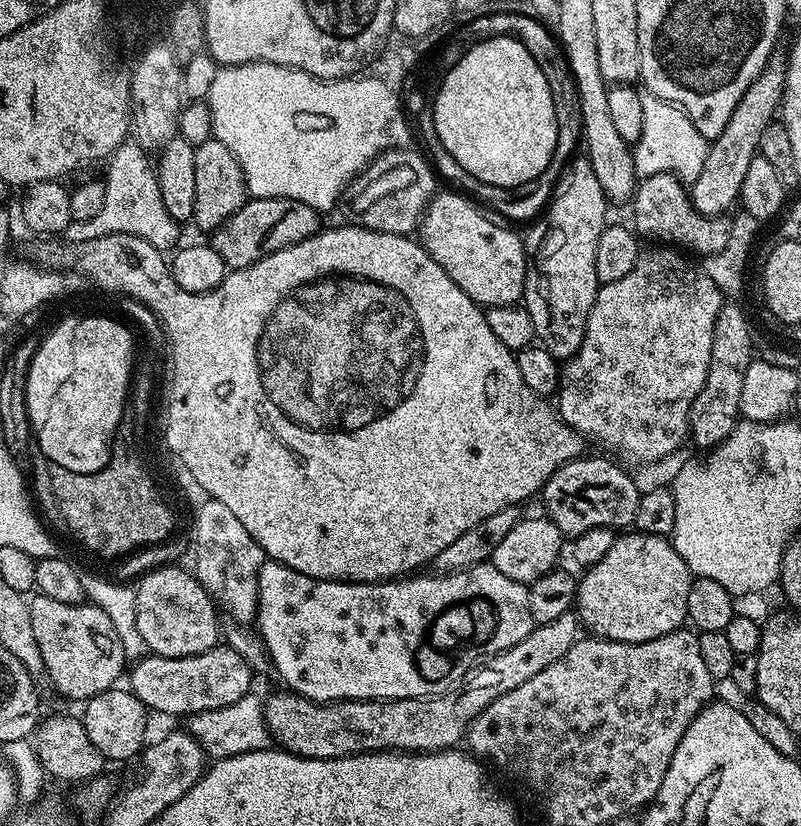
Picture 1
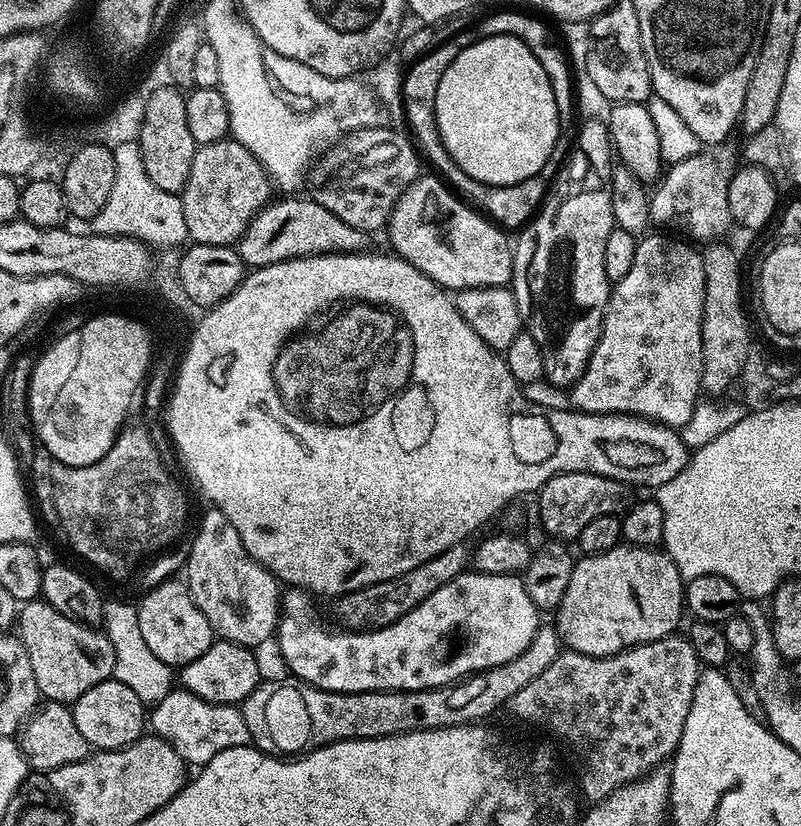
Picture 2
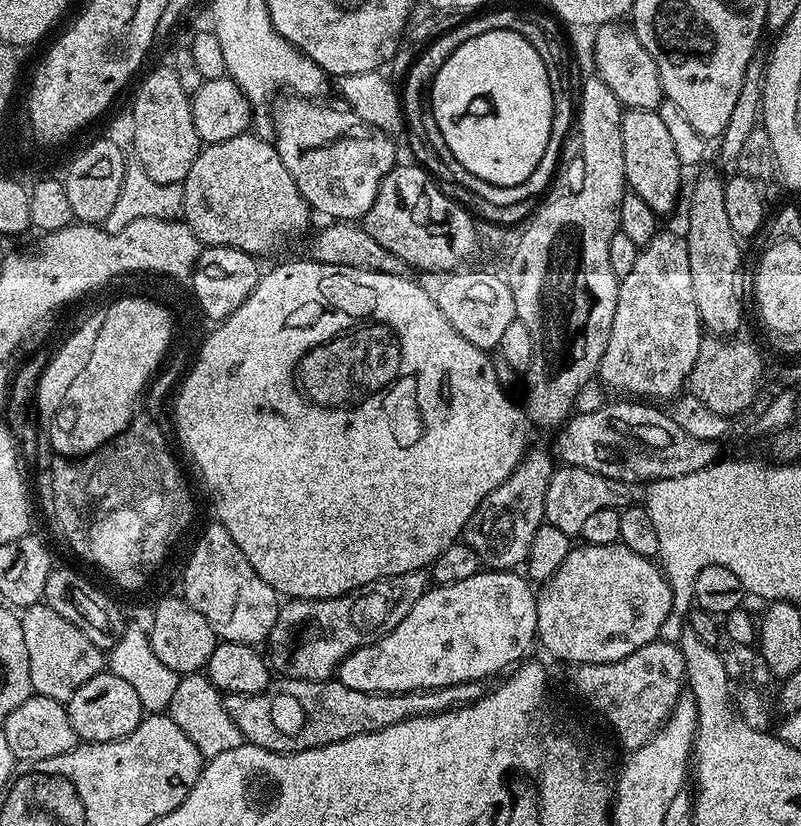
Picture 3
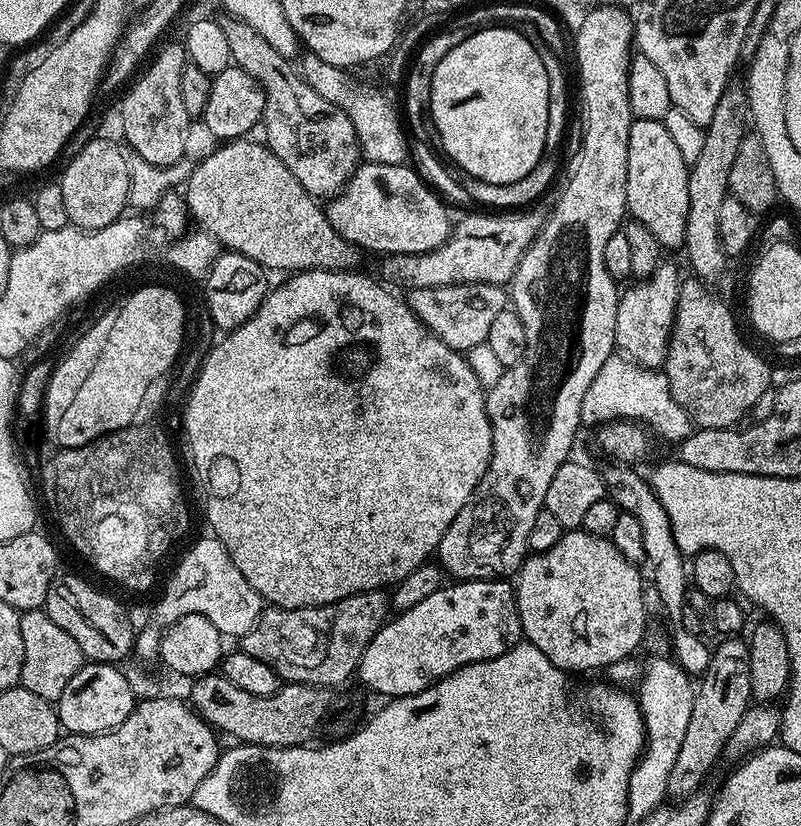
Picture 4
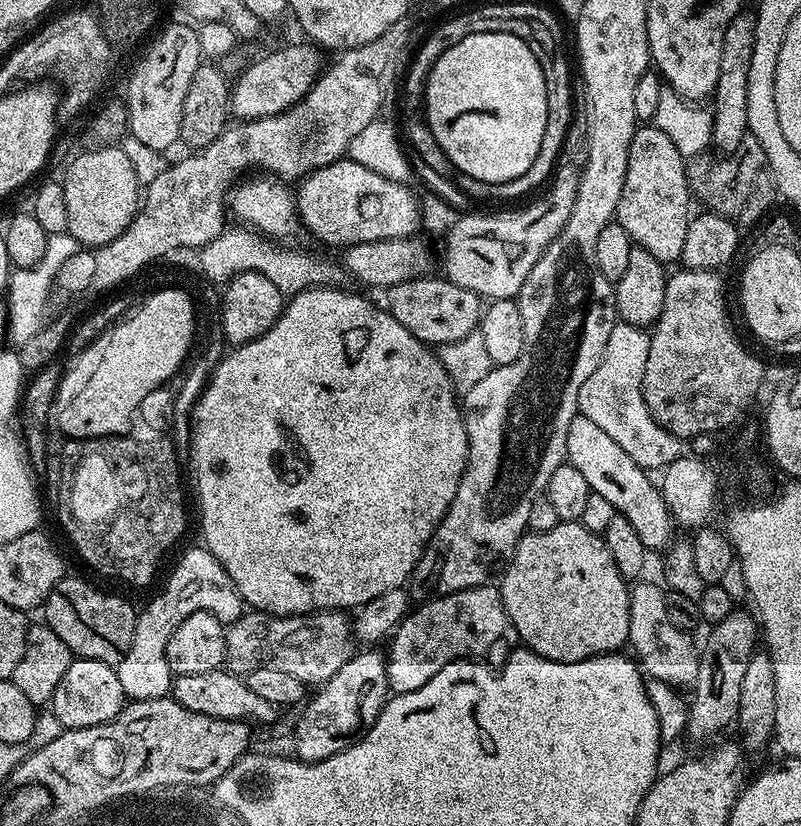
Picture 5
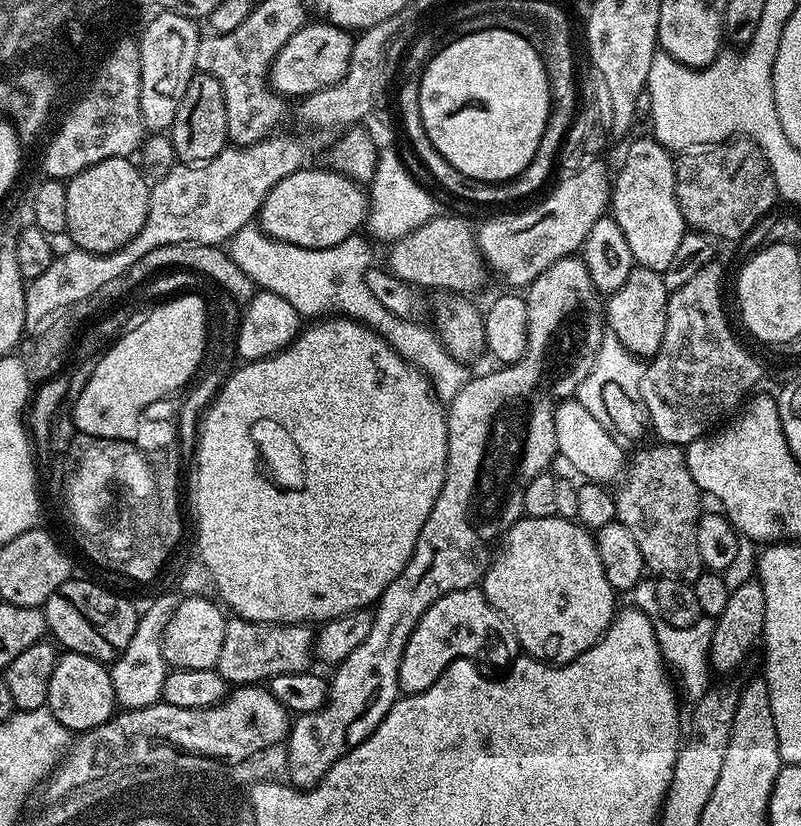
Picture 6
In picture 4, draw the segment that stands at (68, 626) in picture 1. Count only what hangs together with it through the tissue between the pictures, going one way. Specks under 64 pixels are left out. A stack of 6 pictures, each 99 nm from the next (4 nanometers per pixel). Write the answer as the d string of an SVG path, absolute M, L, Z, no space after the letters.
M42 610L23 613L20 629L24 647L20 684L26 690L38 694L38 698L55 702L62 690L66 690L66 682L70 682L70 678L74 678L74 674L78 674L78 670L86 663L86 657L78 642L74 642L74 638L70 638L70 634L66 634L66 630L62 630L62 626L56 625Z

